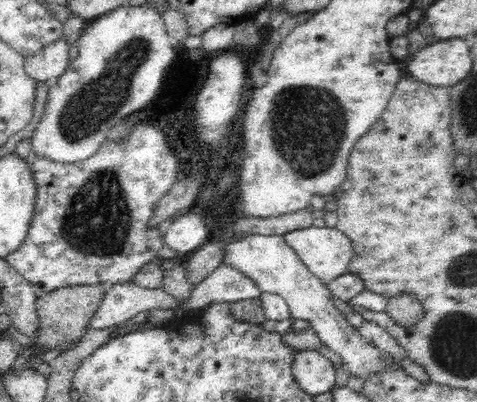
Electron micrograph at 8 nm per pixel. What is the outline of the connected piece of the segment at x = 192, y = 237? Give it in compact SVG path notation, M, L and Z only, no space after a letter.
M188 211L176 217L164 235L166 245L181 255L197 251L209 238L203 217Z

